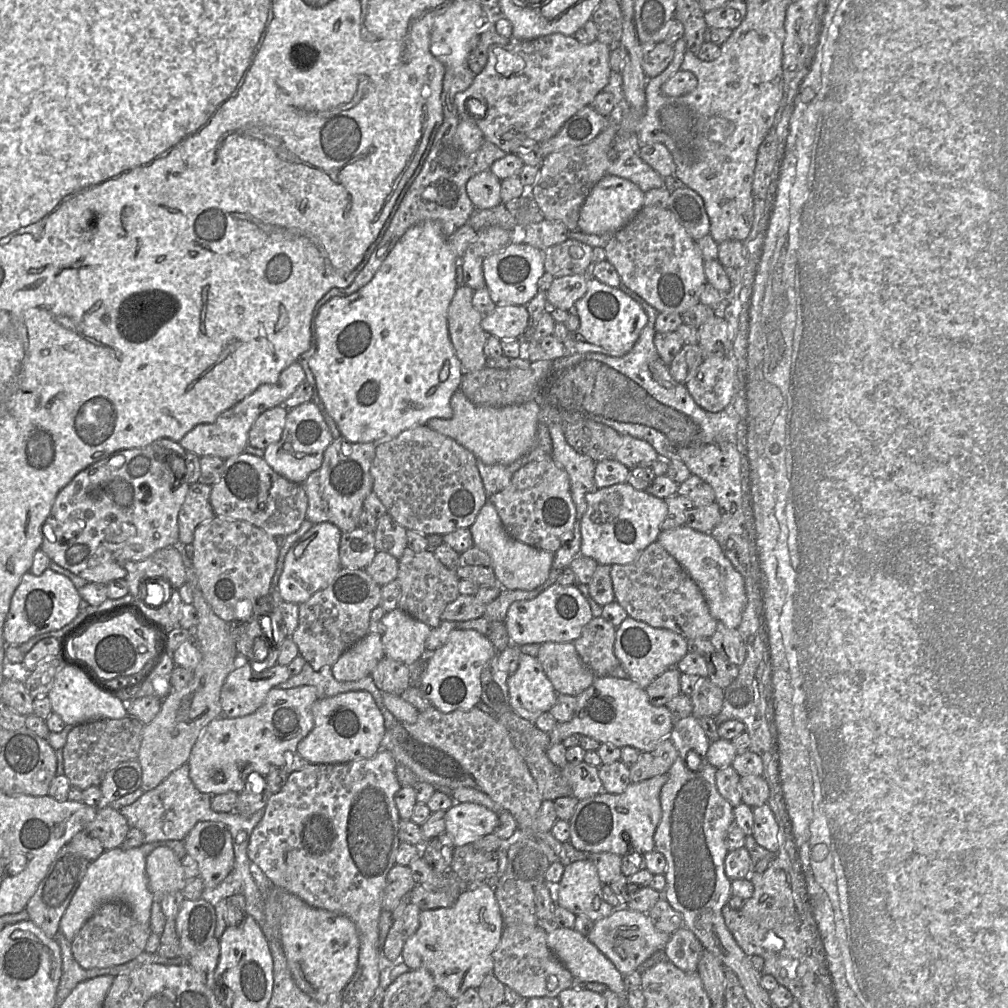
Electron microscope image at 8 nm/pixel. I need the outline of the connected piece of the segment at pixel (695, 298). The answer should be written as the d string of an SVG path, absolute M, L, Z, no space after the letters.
M641 208L628 224L611 236L604 251L606 261L617 271L621 284L639 295L657 312L681 315L700 303L700 294L707 283L703 267L704 260L696 242L687 234L669 209Z

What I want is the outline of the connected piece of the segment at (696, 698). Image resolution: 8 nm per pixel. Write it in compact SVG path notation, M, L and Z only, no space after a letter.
M700 677L690 694L693 714L697 718L716 717L722 709L724 689L715 685L708 677Z

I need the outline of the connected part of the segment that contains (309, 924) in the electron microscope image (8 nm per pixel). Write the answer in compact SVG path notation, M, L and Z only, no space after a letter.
M285 890L276 892L284 908L280 940L293 979L297 986L311 998L318 1002L325 1002L330 994L343 991L356 971L360 944L356 925L345 915L312 907Z

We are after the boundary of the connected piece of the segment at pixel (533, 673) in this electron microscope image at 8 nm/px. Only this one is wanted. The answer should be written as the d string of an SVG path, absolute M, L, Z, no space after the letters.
M521 653L517 670L507 680L511 709L520 717L535 722L555 704L557 692L536 657Z

